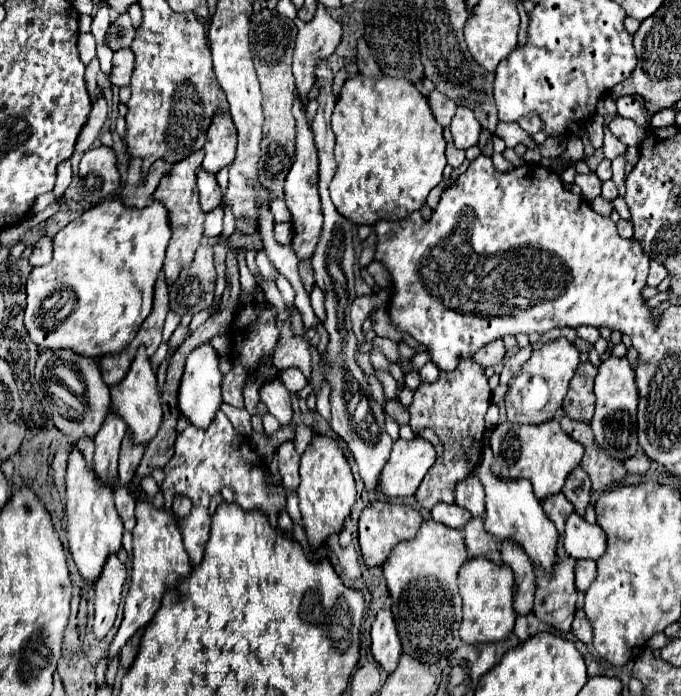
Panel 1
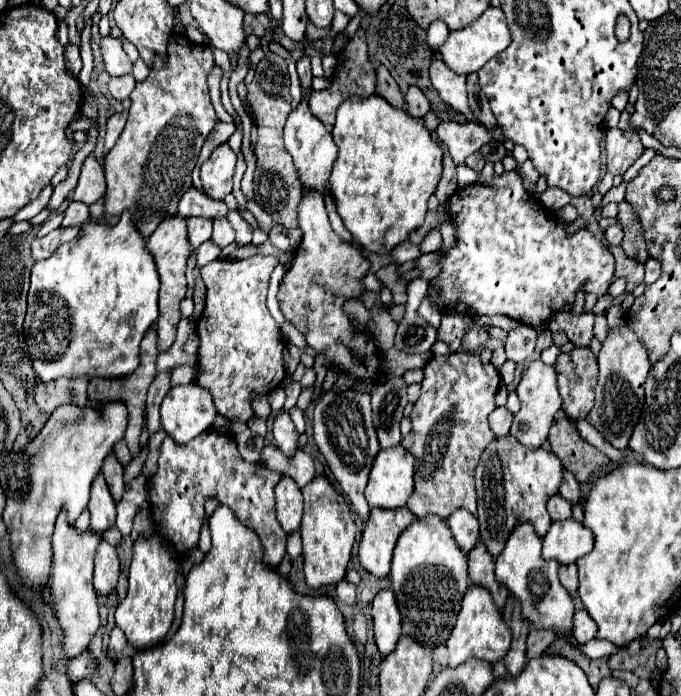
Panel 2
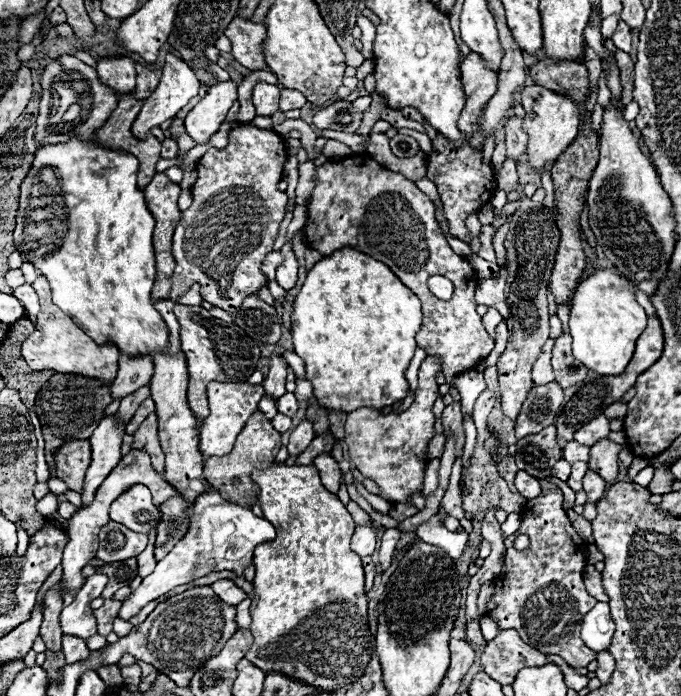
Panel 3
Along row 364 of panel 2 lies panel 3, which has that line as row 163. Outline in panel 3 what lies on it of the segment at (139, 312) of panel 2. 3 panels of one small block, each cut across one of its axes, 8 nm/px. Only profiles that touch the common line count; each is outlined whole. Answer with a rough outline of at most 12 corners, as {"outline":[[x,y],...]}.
{"outline":[[40,146],[14,244],[96,344],[168,348],[138,160]]}

